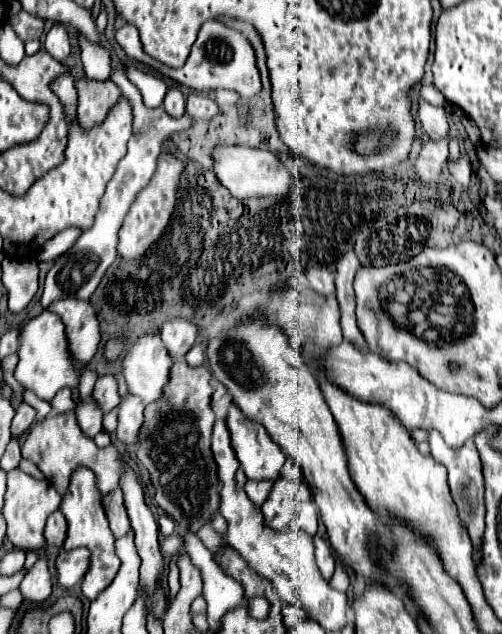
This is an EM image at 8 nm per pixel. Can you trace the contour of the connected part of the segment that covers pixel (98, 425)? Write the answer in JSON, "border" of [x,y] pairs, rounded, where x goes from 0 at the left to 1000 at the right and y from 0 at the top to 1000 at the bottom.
{"border":[[[155,629],[151,661],[155,661],[159,677],[163,677],[175,689],[187,689],[191,683],[203,680],[203,651],[199,651],[199,645],[191,645],[191,639],[183,639],[179,632]]]}

